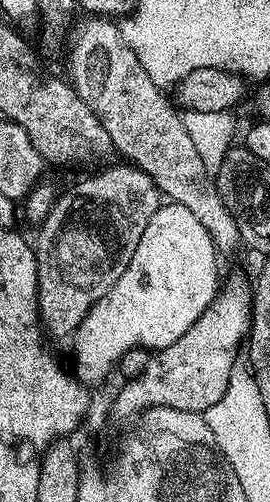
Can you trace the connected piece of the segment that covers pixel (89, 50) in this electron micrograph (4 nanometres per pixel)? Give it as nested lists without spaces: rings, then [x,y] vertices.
[[[84,18],[88,19],[70,31],[72,48],[68,51],[67,82],[90,105],[90,113],[102,121],[102,129],[110,133],[113,152],[145,171],[165,200],[190,209],[206,225],[221,256],[234,254],[236,246],[242,243],[240,230],[216,191],[213,176],[202,165],[194,141],[190,141],[181,112],[169,96],[169,100],[164,96],[167,94],[161,87],[150,81],[146,69],[142,69],[142,61],[134,57],[134,49],[126,45],[119,26],[111,18]]]

